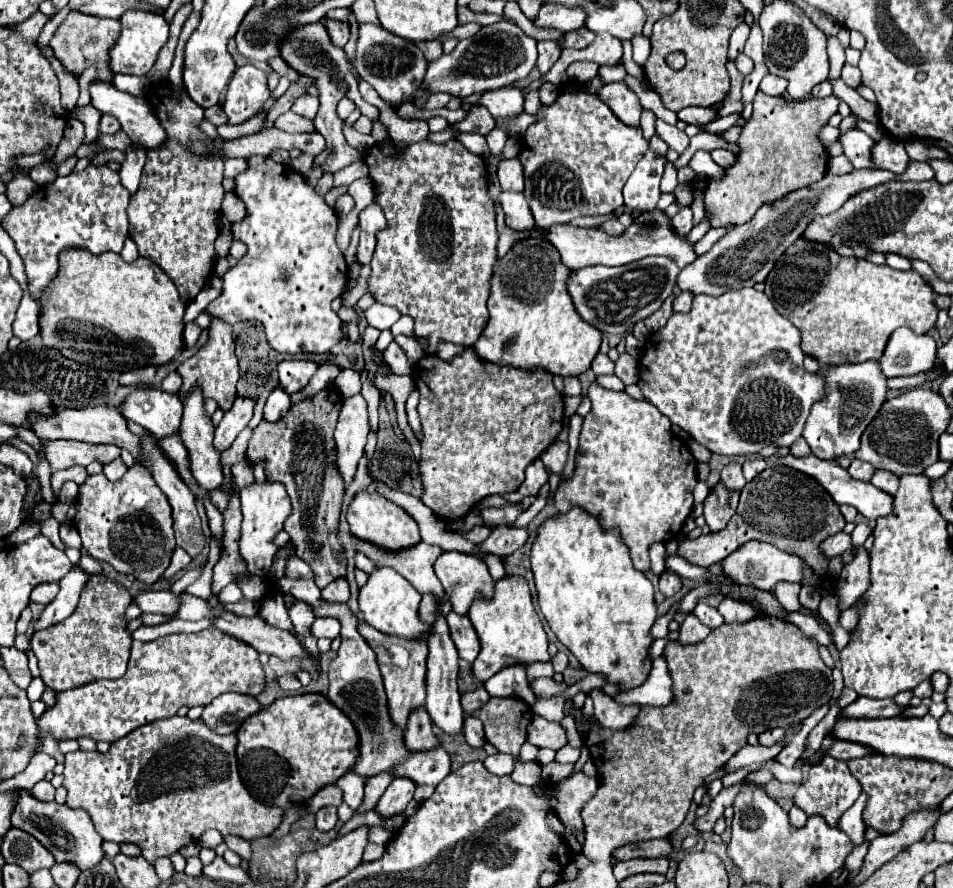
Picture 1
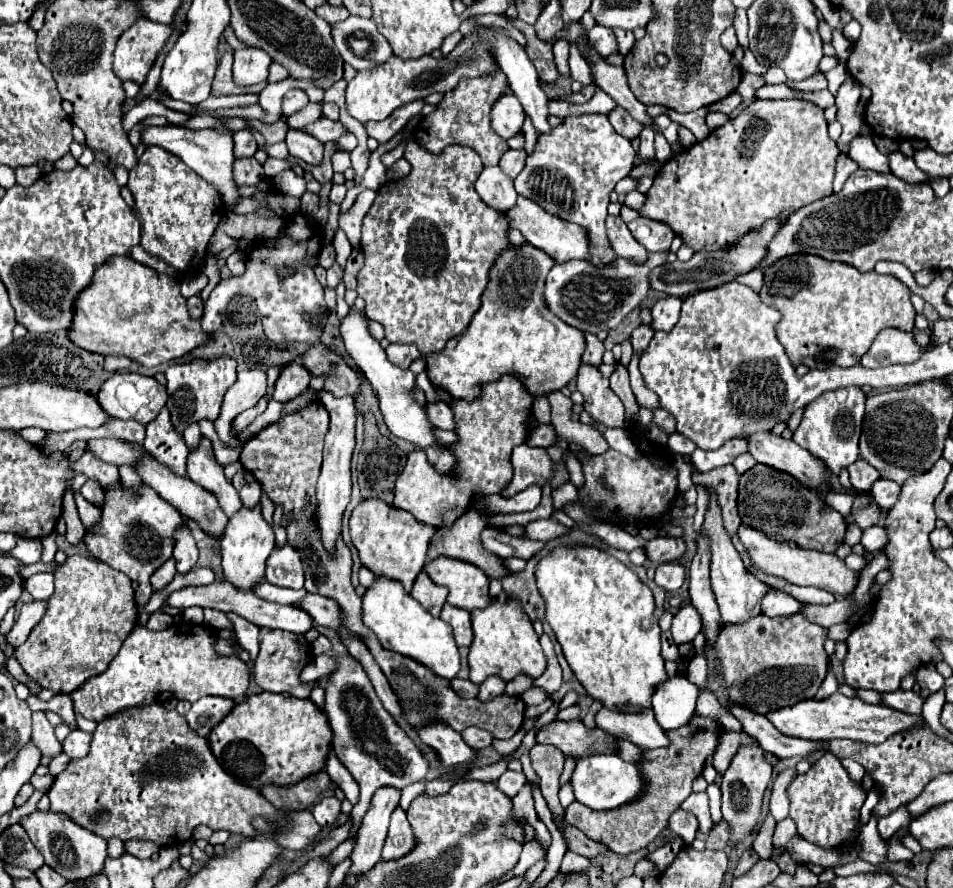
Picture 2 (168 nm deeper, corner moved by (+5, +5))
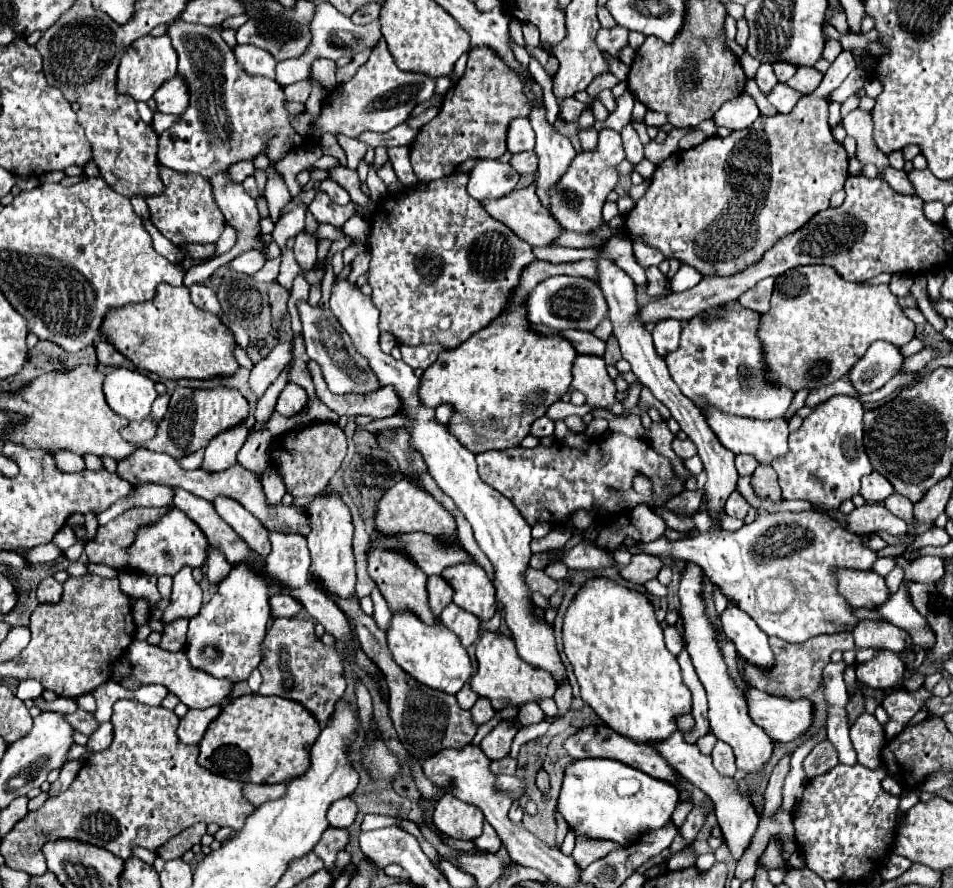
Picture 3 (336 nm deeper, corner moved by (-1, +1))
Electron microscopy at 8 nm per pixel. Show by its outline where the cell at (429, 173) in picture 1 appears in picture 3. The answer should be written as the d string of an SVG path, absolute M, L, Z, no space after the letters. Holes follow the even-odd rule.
M452 172L446 178L440 178L438 182L428 182L424 190L420 186L410 186L408 192L402 192L398 196L384 196L378 202L378 206L370 218L372 230L368 236L368 252L372 254L372 260L370 260L370 270L368 270L368 274L370 274L368 284L372 286L372 302L380 310L380 332L390 332L398 340L398 346L440 344L442 348L456 348L458 344L468 340L474 332L484 328L490 320L494 320L504 310L506 298L508 298L510 290L518 284L522 268L536 260L530 244L522 242L508 226L502 226L502 222L496 222L496 218L490 218L490 214L486 214L486 208L478 200L470 198L470 194L466 190L468 180L470 180L468 172Z

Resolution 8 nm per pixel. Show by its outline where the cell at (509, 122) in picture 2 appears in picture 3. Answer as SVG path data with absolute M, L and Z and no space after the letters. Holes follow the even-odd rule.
M514 118L508 128L508 150L512 154L516 152L526 152L534 148L534 130L528 122L528 118Z

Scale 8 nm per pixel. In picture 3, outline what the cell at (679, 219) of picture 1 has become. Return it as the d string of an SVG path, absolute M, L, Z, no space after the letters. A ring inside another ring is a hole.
M632 238L634 244L634 256L638 260L638 264L642 266L650 266L650 264L660 264L662 260L666 260L666 256L662 256L660 250L654 250L652 246L646 246L646 242L642 238Z

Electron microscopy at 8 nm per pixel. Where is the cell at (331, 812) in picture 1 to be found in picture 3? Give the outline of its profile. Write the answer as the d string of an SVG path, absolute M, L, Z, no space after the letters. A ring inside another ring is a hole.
M342 798L328 808L328 822L334 828L348 828L358 814L358 808L352 798Z

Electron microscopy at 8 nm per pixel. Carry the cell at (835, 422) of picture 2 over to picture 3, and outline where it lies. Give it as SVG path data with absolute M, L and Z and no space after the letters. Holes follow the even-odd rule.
M832 396L804 418L800 430L788 438L790 452L772 462L786 500L808 500L824 510L836 510L842 500L860 492L860 478L872 472L864 448L864 406L850 396Z

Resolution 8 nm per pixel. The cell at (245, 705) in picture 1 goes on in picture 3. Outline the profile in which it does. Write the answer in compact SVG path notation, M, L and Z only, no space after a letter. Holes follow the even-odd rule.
M210 706L204 710L188 710L188 714L180 720L180 726L178 726L180 742L198 744L204 738L208 726L216 720L220 712L222 712L220 706Z

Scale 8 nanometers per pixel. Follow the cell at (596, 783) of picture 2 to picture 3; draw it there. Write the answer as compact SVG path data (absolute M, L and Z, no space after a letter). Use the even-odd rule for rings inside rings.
M576 760L566 768L560 800L556 812L560 812L566 822L576 828L576 834L588 838L614 840L622 846L630 846L644 832L664 826L678 802L678 790L670 782L662 782L634 770L618 760Z

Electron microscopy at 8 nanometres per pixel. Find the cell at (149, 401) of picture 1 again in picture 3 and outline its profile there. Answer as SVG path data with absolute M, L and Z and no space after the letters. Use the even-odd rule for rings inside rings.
M124 366L106 376L104 394L108 406L130 422L144 420L152 412L152 402L158 396L154 390L154 380Z

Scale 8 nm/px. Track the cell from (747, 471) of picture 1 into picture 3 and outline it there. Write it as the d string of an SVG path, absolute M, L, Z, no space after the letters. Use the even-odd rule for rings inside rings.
M738 454L736 456L736 470L740 476L748 476L756 470L758 462L752 458L752 456L746 456L746 454Z

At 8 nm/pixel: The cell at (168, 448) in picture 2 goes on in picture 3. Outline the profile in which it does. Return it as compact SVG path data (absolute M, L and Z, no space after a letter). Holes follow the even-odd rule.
M168 394L158 396L158 398L154 400L154 404L152 404L152 422L154 422L154 426L156 426L158 422L162 422L164 414L166 414L166 410L168 410L168 400L170 400Z

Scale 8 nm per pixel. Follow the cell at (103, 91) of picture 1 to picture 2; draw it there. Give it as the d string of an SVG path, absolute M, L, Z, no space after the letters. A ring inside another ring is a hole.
M152 126L152 128L144 130L142 142L162 146L168 152L176 154L182 162L186 162L194 172L198 172L206 182L210 182L214 186L214 190L218 192L218 196L228 212L240 202L242 196L232 178L232 162L234 162L232 134L218 134L214 130L186 130L182 126L160 126L160 128Z

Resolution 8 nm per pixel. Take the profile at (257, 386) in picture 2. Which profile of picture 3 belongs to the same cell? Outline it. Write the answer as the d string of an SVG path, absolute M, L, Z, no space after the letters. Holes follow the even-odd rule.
M282 342L278 344L262 362L258 362L254 368L252 368L252 374L250 374L250 390L254 396L262 396L268 386L280 376L280 372L284 370L284 366L292 360L292 354L290 354L290 342Z

